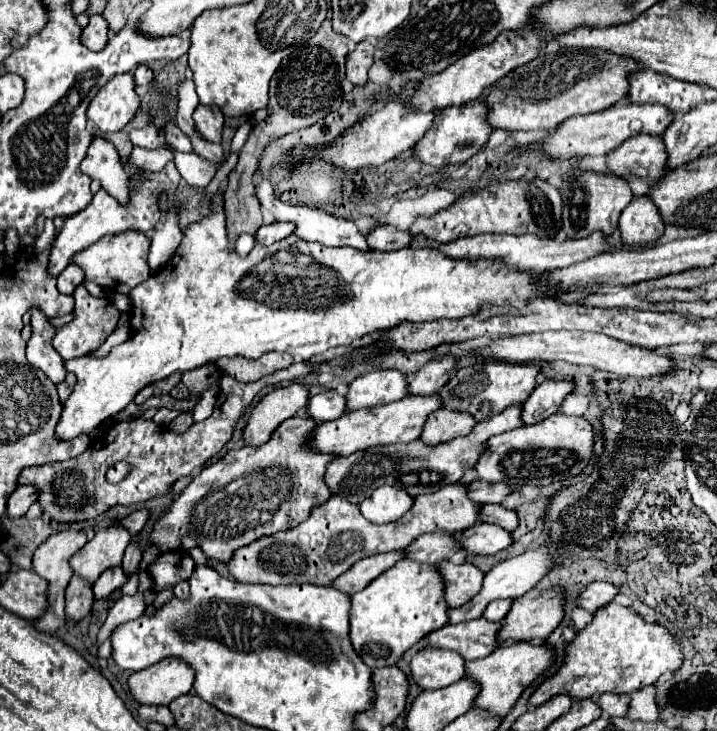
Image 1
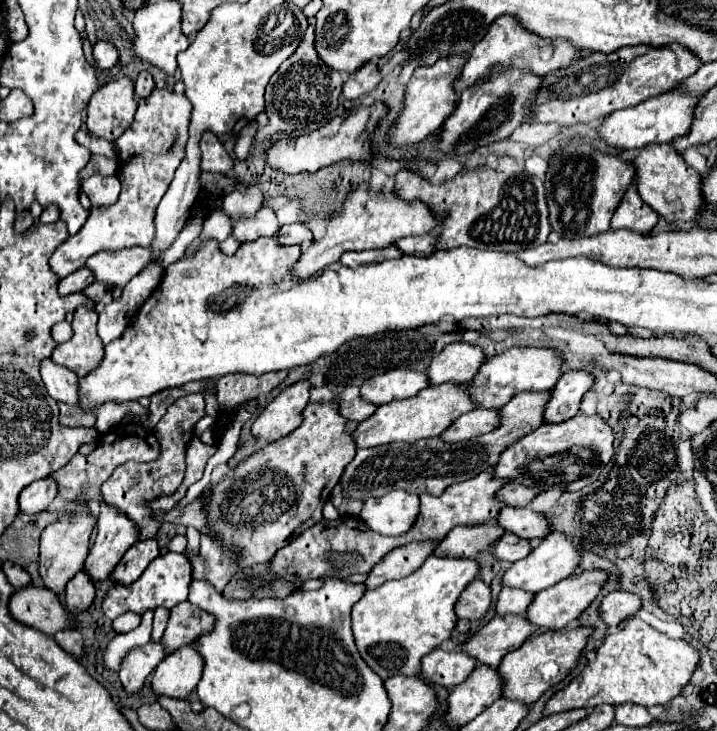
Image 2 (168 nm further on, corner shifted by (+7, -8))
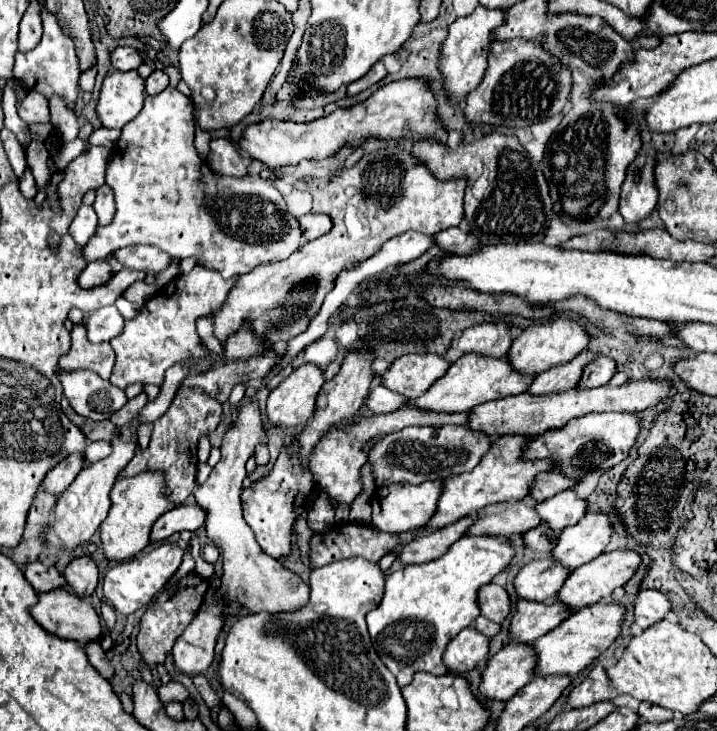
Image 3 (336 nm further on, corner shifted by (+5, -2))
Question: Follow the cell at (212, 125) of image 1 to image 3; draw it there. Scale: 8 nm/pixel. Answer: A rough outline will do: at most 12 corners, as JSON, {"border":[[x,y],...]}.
{"border":[[212,138],[208,162],[216,174],[244,176],[250,158],[228,138]]}

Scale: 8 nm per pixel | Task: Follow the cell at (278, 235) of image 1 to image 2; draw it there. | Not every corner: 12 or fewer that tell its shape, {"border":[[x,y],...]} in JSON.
{"border":[[306,222],[282,226],[278,242],[284,246],[310,242]]}

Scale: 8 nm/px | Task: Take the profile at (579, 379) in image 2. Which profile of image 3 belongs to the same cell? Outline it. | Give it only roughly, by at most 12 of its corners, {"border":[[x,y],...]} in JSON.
{"border":[[612,358],[592,360],[576,390],[604,386],[616,372]]}

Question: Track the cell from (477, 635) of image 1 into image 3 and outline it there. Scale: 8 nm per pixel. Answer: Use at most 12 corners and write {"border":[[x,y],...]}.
{"border":[[520,600],[508,638],[532,644],[570,616],[562,602]]}

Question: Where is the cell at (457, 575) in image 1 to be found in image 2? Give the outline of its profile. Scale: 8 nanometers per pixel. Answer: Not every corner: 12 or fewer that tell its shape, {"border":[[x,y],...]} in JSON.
{"border":[[480,578],[460,594],[458,618],[480,622],[492,604]]}

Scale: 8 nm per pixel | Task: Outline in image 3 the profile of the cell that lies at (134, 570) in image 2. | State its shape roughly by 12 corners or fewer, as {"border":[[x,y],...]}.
{"border":[[176,506],[156,520],[154,544],[174,532],[202,526],[198,506]]}

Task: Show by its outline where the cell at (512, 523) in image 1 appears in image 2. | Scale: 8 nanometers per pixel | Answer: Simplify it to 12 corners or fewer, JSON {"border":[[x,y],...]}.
{"border":[[506,506],[498,522],[520,538],[552,532],[546,514]]}

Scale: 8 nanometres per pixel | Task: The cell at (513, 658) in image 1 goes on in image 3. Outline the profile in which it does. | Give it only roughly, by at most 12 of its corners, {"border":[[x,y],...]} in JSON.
{"border":[[624,608],[572,612],[534,644],[536,676],[576,676],[620,634]]}

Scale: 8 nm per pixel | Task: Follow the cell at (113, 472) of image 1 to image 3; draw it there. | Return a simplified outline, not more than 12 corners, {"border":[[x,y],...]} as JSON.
{"border":[[180,386],[148,448],[118,478],[162,472],[166,496],[194,490],[198,438],[222,404]]}

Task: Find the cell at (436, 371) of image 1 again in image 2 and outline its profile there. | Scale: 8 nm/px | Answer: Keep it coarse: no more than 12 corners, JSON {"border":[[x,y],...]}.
{"border":[[448,344],[430,364],[430,384],[470,382],[486,354]]}

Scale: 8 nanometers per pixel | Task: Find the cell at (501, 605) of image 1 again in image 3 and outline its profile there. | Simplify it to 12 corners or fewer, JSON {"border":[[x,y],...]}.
{"border":[[550,558],[526,564],[514,578],[518,598],[548,602],[566,568]]}

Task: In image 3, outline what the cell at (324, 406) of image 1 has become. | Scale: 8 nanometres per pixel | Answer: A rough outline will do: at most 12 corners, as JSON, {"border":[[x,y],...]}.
{"border":[[384,386],[370,390],[366,406],[372,414],[394,412],[408,400]]}

